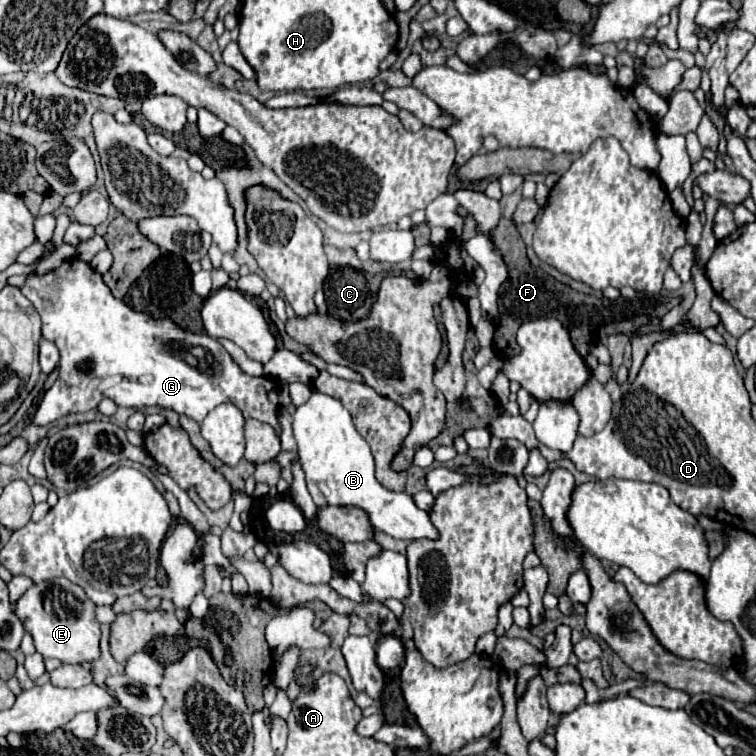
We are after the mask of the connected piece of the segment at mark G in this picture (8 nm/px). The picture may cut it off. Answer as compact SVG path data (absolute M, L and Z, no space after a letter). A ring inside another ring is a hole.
M73 257L63 261L57 269L47 271L45 275L29 273L25 285L21 287L23 295L35 305L37 313L43 319L43 337L53 341L61 351L59 361L59 377L53 387L45 393L35 417L33 425L49 425L51 421L73 413L73 411L89 411L95 409L101 397L111 397L121 407L149 407L159 405L165 409L173 409L179 415L187 415L195 421L203 421L205 415L221 403L237 405L245 417L255 417L259 421L269 423L279 433L277 423L277 383L267 377L251 377L239 369L239 365L231 359L225 347L211 339L209 335L201 333L195 335L191 331L181 329L171 319L153 319L151 315L133 311L125 301L117 301L111 289L105 285L103 275L91 269L89 263ZM175 349L185 351L191 357L191 365L185 357L179 357Z

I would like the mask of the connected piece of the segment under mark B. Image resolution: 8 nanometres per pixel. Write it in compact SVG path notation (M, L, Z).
M313 391L309 401L299 405L293 413L293 435L299 445L299 457L307 477L307 487L317 507L359 507L369 513L373 527L395 539L439 539L439 531L431 523L429 513L421 511L411 495L389 491L375 479L371 449L367 441L357 433L351 415L347 409L343 409L341 401L331 395Z

